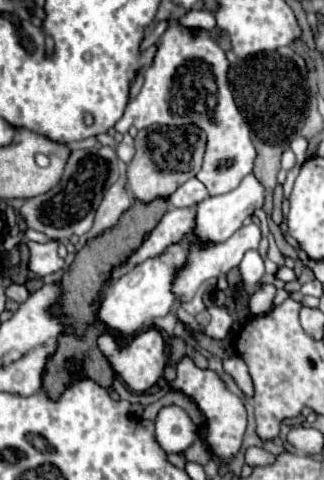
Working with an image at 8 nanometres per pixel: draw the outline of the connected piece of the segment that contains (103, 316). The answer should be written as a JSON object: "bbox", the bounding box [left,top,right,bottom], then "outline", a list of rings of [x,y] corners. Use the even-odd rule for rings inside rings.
{"bbox":[95,243,189,337],"outline":[[[187,243],[171,245],[161,257],[147,259],[145,263],[137,265],[131,273],[123,275],[115,285],[109,285],[99,309],[95,313],[99,323],[105,325],[105,329],[113,335],[133,337],[133,335],[149,329],[151,321],[155,317],[167,315],[175,303],[175,295],[171,293],[171,281],[173,281],[177,269],[183,267],[187,249],[189,249]]]}

